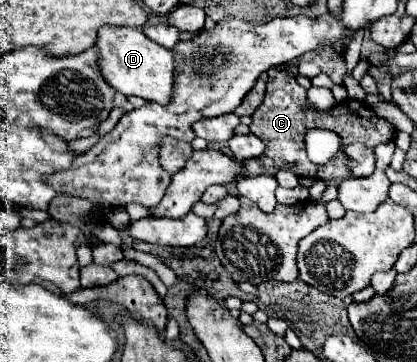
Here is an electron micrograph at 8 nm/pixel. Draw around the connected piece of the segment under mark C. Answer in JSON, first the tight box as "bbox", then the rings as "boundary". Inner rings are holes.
{"bbox":[251,71,349,179],"boundary":[[[273,71],[267,81],[267,95],[263,105],[253,113],[253,123],[251,123],[251,133],[263,139],[265,151],[273,151],[277,159],[285,159],[285,163],[293,163],[293,173],[297,175],[309,175],[309,177],[319,177],[319,179],[335,179],[335,177],[349,177],[347,171],[347,159],[343,153],[339,153],[339,161],[333,161],[329,165],[311,165],[305,153],[305,133],[315,127],[315,113],[321,111],[303,111],[301,105],[305,103],[307,91],[295,81],[293,75],[287,71]]]}

